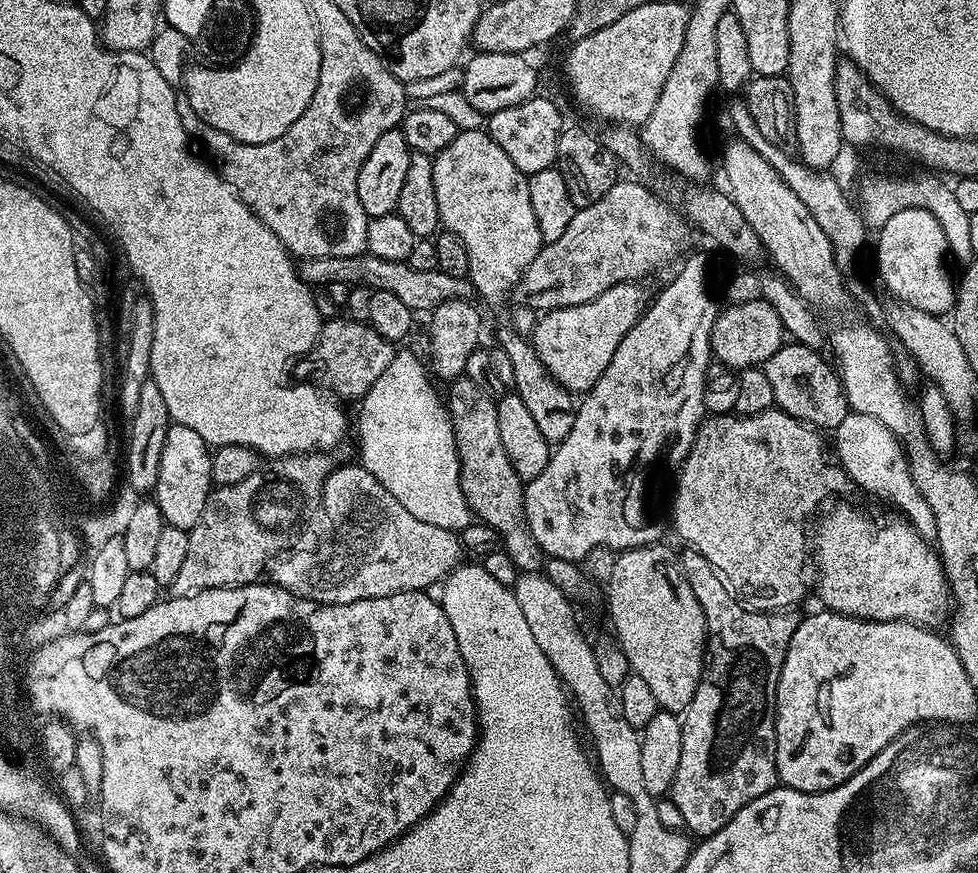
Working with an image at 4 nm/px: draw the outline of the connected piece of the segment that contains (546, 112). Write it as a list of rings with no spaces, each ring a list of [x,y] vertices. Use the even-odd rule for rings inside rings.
[[[534,94],[529,100],[523,100],[518,106],[506,106],[506,110],[491,113],[486,120],[486,131],[498,146],[522,170],[525,176],[538,174],[538,170],[553,167],[558,154],[558,138],[566,126],[566,120],[560,117],[560,108],[552,100],[541,94]]]

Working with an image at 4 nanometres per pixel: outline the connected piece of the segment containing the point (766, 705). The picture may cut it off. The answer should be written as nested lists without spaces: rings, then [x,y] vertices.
[[[684,550],[684,553],[679,553],[678,559],[681,572],[705,616],[707,641],[700,681],[693,700],[682,713],[682,758],[678,761],[678,774],[674,774],[670,801],[684,819],[683,827],[693,837],[703,838],[722,830],[722,826],[726,826],[726,822],[742,810],[742,806],[754,802],[754,798],[762,798],[762,794],[777,787],[776,687],[790,638],[794,638],[794,630],[798,630],[801,617],[795,616],[792,610],[749,612],[733,598],[720,575],[713,570],[710,562],[706,562],[706,558],[702,558],[702,554]]]

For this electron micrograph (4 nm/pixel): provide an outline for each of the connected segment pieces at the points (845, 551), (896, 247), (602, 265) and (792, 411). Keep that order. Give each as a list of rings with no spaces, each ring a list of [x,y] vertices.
[[[836,504],[815,521],[814,531],[810,536],[810,556],[814,561],[814,572],[816,568],[814,596],[816,592],[817,598],[824,603],[821,605],[827,611],[843,616],[878,622],[905,620],[907,624],[935,629],[940,626],[936,624],[943,620],[945,623],[950,616],[950,593],[940,554],[929,541],[919,536],[918,530],[903,515],[889,511],[875,516],[874,513],[867,512],[864,508],[855,508],[852,504]]]
[[[920,208],[898,210],[875,236],[876,272],[891,299],[901,300],[935,316],[948,314],[944,312],[957,307],[958,288],[954,280],[952,284],[952,276],[948,273],[950,255],[946,237],[934,215]]]
[[[635,178],[627,179],[617,179],[616,184],[610,186],[602,198],[598,198],[598,202],[577,208],[574,218],[570,218],[570,226],[566,226],[566,231],[558,237],[558,242],[550,242],[541,247],[514,289],[515,295],[523,303],[529,304],[540,314],[553,312],[555,308],[582,306],[582,302],[590,302],[598,298],[598,294],[606,294],[610,286],[643,281],[643,276],[666,267],[671,260],[679,261],[689,251],[685,221],[671,207],[668,209],[668,204],[652,189]]]
[[[785,342],[762,367],[774,390],[775,407],[817,430],[835,430],[850,409],[837,369],[820,355],[810,346]]]

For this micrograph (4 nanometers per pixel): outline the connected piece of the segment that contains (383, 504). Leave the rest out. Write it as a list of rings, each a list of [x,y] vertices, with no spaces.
[[[353,464],[345,468],[333,467],[322,486],[320,499],[299,529],[300,537],[293,544],[291,541],[287,551],[271,561],[271,583],[316,604],[345,604],[366,598],[382,598],[386,594],[418,592],[430,586],[430,582],[443,580],[461,567],[460,559],[465,559],[466,553],[459,535],[451,527],[414,518],[414,514],[410,514],[410,510],[402,506],[402,502],[398,502],[398,498],[394,498],[378,478],[374,478],[374,474]]]

